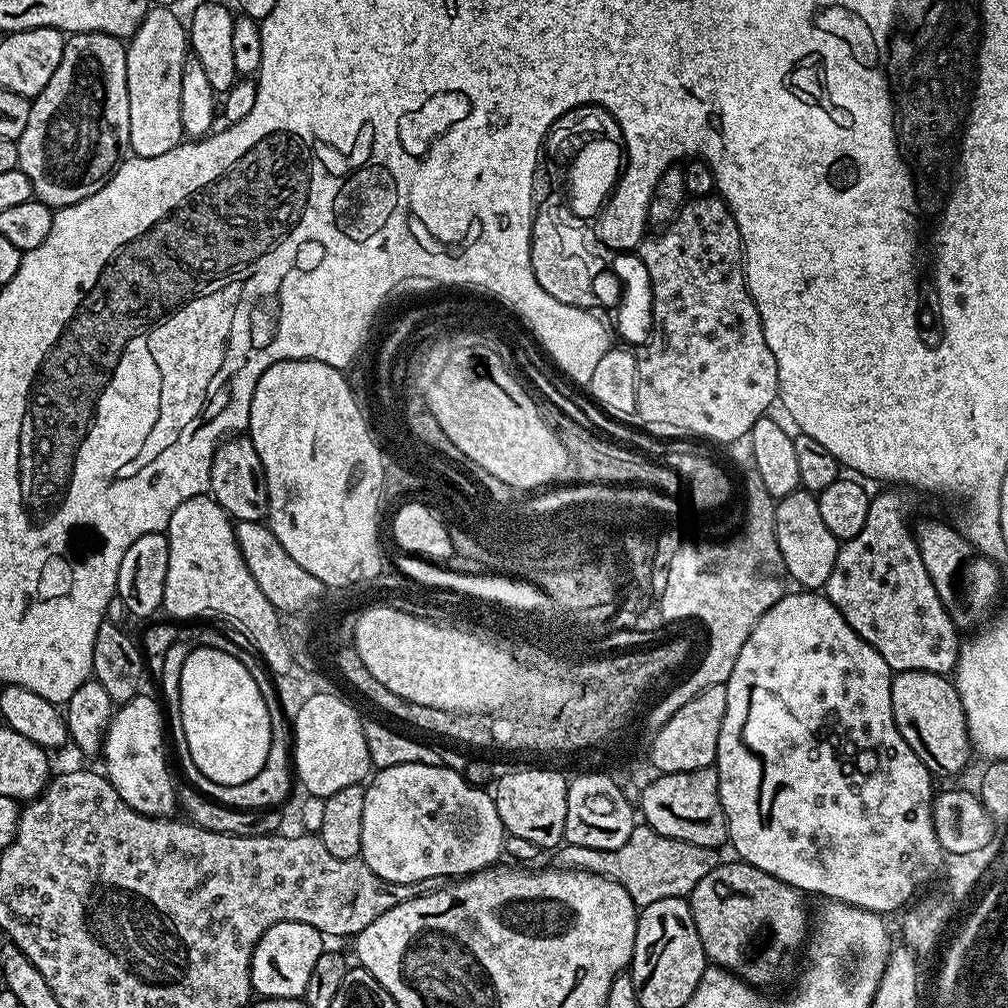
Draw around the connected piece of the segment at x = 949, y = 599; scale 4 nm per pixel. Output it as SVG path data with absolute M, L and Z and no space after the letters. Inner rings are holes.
M924 520L920 525L915 525L914 535L922 554L922 564L930 574L930 582L934 582L934 590L938 590L938 598L945 610L952 615L957 629L975 629L983 625L997 611L996 603L1000 600L997 561L975 548L963 531L956 529L955 532L950 525L943 524L940 520Z

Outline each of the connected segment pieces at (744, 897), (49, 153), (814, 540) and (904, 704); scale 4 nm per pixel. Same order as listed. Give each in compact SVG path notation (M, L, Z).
M724 862L717 863L714 870L710 870L710 874L706 874L706 878L702 878L702 882L698 882L698 886L694 886L692 895L687 897L688 905L692 911L692 917L694 918L694 926L698 930L698 938L702 942L702 950L705 957L715 967L724 968L728 972L733 972L734 975L740 977L744 983L751 986L755 986L757 989L764 990L767 984L772 984L776 980L776 975L780 972L780 967L784 964L784 959L788 956L788 951L791 948L796 948L800 943L805 943L806 937L810 932L810 924L808 928L808 908L804 905L806 900L805 893L799 892L794 886L790 886L786 882L782 882L778 878L774 878L770 874L766 874L762 870L758 870L754 866L743 862L735 862L736 864L724 864Z
M77 32L64 41L62 62L50 82L32 100L30 122L19 138L21 172L30 178L32 195L41 204L55 210L65 208L82 198L90 198L116 170L130 142L130 94L126 86L125 41L101 32Z
M797 490L776 500L776 541L778 550L782 550L782 562L788 576L796 579L801 589L820 590L827 585L830 570L834 570L834 562L840 553L841 541L834 534L830 534L826 521L822 518L822 510L818 510L818 499L813 493Z
M922 670L895 673L892 678L892 713L902 738L906 738L910 750L918 754L929 772L945 772L952 776L967 766L968 752L970 756L973 746L968 740L966 714L955 683L947 675Z

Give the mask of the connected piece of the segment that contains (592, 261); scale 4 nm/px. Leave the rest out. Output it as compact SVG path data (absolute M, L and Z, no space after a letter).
M555 205L535 211L531 232L531 270L535 280L563 307L587 308L594 305L594 282L600 272L600 262L588 248L587 231L568 224L556 212Z

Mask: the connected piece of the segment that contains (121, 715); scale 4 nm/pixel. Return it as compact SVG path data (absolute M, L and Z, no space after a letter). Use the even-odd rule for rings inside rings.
M139 694L125 704L119 705L112 713L112 720L108 723L108 732L104 736L102 757L108 780L118 790L118 794L134 810L147 816L171 817L172 811L178 808L178 788L172 785L172 776L168 773L168 760L164 757L164 734L166 738L166 716L161 705L151 700L145 694Z

